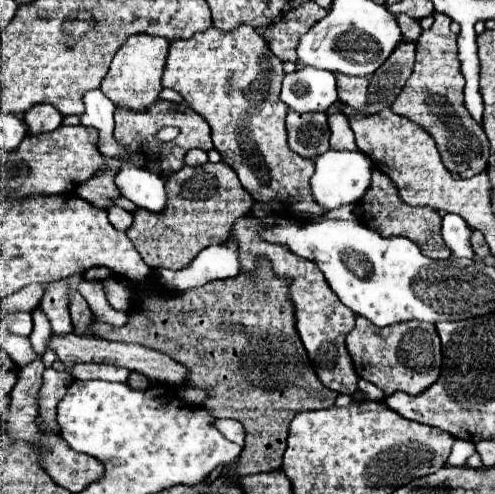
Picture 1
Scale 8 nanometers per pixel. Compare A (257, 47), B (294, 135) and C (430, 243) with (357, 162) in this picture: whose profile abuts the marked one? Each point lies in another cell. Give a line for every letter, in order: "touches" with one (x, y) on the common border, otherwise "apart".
A: touches (310, 190)
B: touches (322, 153)
C: touches (369, 185)

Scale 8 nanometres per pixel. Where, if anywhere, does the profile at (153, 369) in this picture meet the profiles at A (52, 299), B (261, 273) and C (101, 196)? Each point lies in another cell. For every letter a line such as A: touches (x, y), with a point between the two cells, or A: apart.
A: touches (62, 334)
B: touches (151, 349)
C: apart

